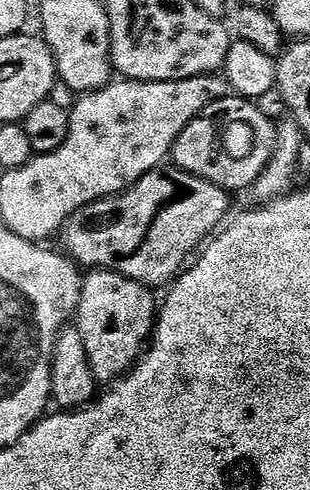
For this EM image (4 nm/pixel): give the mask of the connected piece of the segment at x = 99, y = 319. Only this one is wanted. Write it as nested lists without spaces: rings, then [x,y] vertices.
[[[93,269],[84,276],[81,284],[81,296],[75,316],[75,326],[83,337],[83,345],[87,348],[87,361],[91,365],[91,373],[98,384],[109,385],[122,379],[133,370],[138,359],[145,354],[147,344],[152,340],[153,329],[157,325],[159,299],[154,292],[144,287],[139,281],[131,281],[114,271]]]

